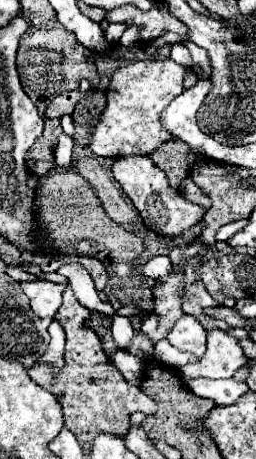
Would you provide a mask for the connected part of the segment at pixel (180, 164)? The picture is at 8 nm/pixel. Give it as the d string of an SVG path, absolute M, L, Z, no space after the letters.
M172 139L166 141L164 145L160 145L160 149L156 149L150 159L156 163L158 169L162 169L168 177L168 183L178 189L180 181L188 177L188 163L186 163L186 155L188 155L188 145L184 145L184 141Z

